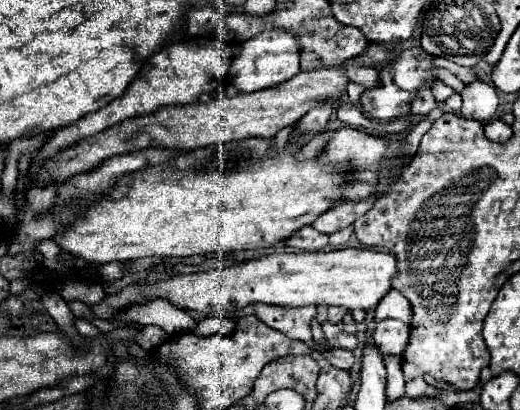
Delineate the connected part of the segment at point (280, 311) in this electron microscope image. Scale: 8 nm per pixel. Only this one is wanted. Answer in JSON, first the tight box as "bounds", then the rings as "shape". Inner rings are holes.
{"bounds":[255,305,319,349],"shape":[[[255,305],[255,315],[269,327],[285,333],[295,341],[303,341],[305,345],[319,349],[311,335],[311,319],[315,317],[315,307],[271,307],[271,305]]]}

